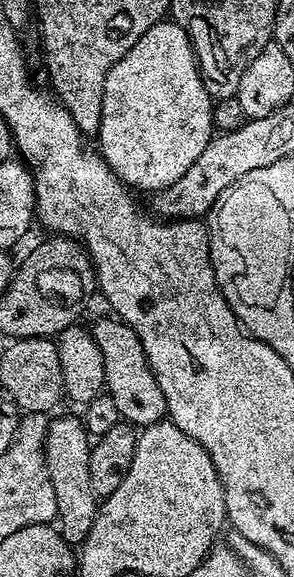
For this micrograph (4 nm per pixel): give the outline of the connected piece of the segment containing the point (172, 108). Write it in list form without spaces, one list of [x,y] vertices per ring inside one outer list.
[[[171,19],[150,26],[138,42],[106,74],[106,90],[102,94],[102,122],[98,133],[98,151],[112,167],[114,174],[137,193],[155,194],[166,186],[174,186],[214,135],[214,101],[206,90],[200,65],[192,51],[192,40]]]

